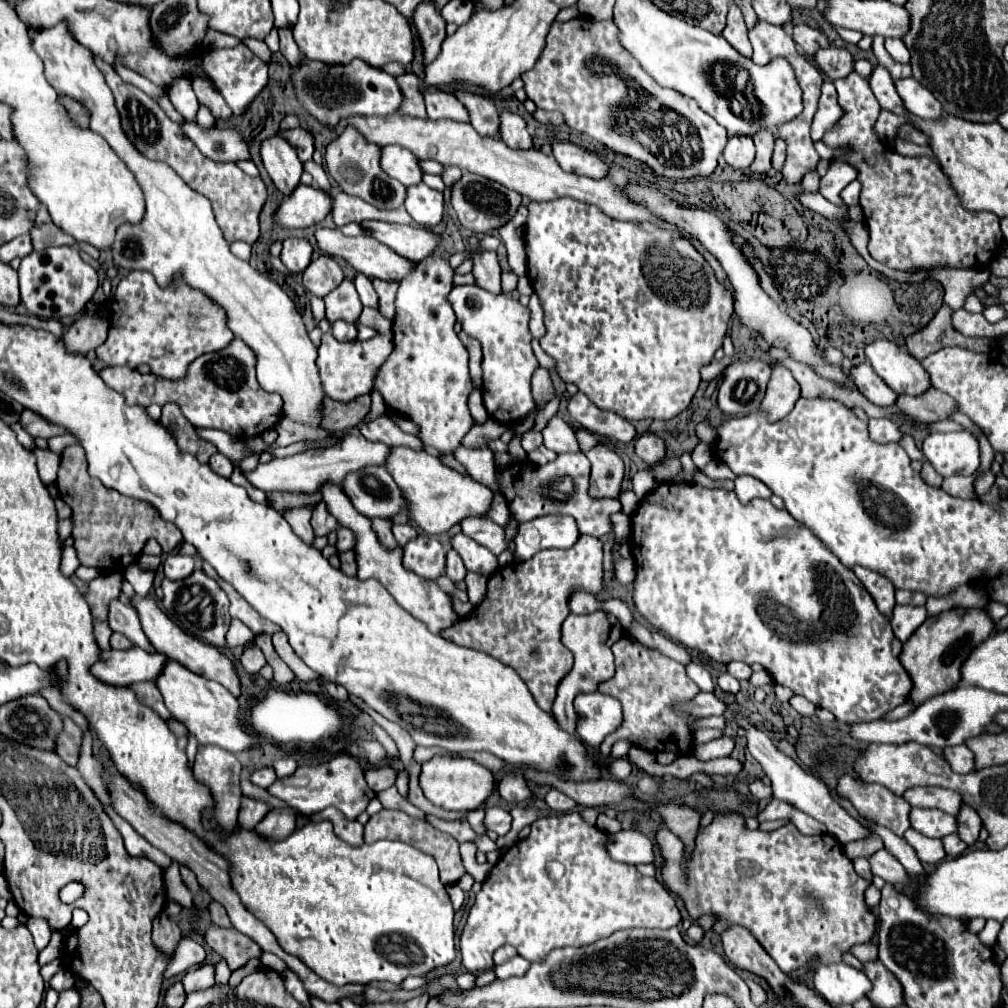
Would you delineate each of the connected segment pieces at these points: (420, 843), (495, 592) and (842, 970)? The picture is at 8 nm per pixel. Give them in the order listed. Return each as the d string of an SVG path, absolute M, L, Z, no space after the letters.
M381 809L379 813L371 815L371 819L365 825L365 843L375 843L379 839L395 839L395 841L403 841L403 843L411 843L413 847L425 851L427 855L433 855L437 865L439 865L439 873L441 873L441 881L445 885L453 885L459 877L465 875L465 869L461 865L461 857L459 857L459 843L447 835L437 831L433 825L429 825L427 821L421 819L413 819L403 811L389 811L389 809Z
M581 535L571 549L565 549L565 551L543 549L537 555L533 555L533 559L529 561L499 567L487 581L487 593L483 601L475 605L475 609L467 617L459 619L457 623L441 631L441 637L463 647L479 649L503 661L505 665L511 665L527 683L537 705L545 711L551 711L557 685L573 665L571 651L561 643L561 623L571 613L569 599L575 591L587 591L591 595L597 595L597 591L603 591L603 545L597 537Z
M847 963L823 965L815 971L815 989L831 1003L831 1005L845 1005L855 1003L871 991L871 983L863 971Z

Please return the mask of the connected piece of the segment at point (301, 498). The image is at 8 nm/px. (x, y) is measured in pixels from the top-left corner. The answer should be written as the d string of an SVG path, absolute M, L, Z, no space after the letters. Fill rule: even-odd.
M269 493L267 495L273 501L273 507L283 513L285 507L295 507L295 505L307 505L307 503L317 503L321 497L319 495L291 495L291 493Z

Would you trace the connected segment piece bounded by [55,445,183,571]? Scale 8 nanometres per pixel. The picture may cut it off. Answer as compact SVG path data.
M71 445L61 455L61 467L57 477L57 489L63 501L73 509L75 507L75 521L73 521L73 547L77 549L77 557L81 565L121 571L129 567L133 561L141 557L141 549L147 539L157 539L163 547L163 553L169 553L181 545L181 531L173 527L173 523L165 523L149 503L137 503L137 499L125 499L125 495L117 495L117 491L107 491L101 487L97 479L89 477L85 451L81 445Z

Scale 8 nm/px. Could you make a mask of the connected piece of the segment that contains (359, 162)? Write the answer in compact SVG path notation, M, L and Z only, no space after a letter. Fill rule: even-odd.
M347 127L327 147L325 163L327 163L327 169L329 169L331 177L341 185L341 189L347 195L361 197L363 201L367 201L367 203L371 203L373 207L379 207L379 209L383 209L383 207L385 209L397 209L397 207L403 205L405 187L401 183L397 183L397 179L389 179L389 175L385 175L381 171L379 153L381 153L381 145L369 143L363 135L359 135L359 131L355 127Z

